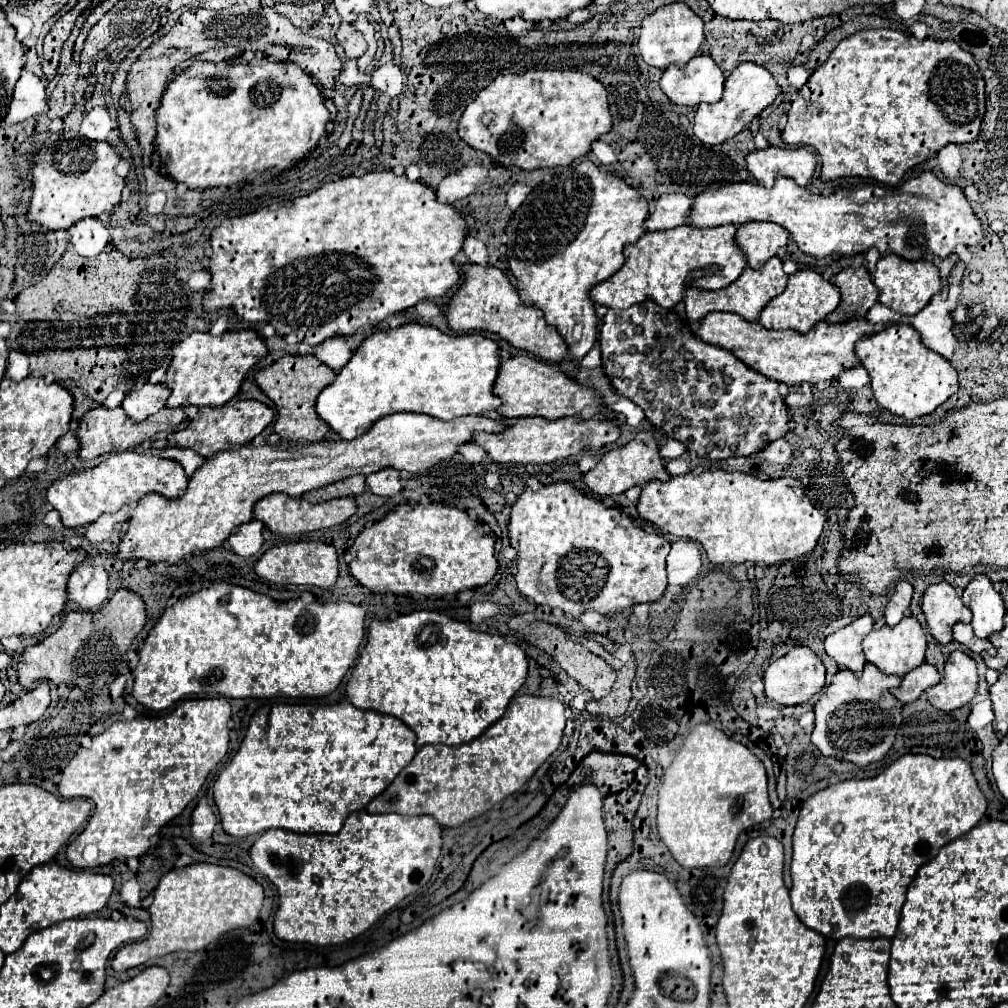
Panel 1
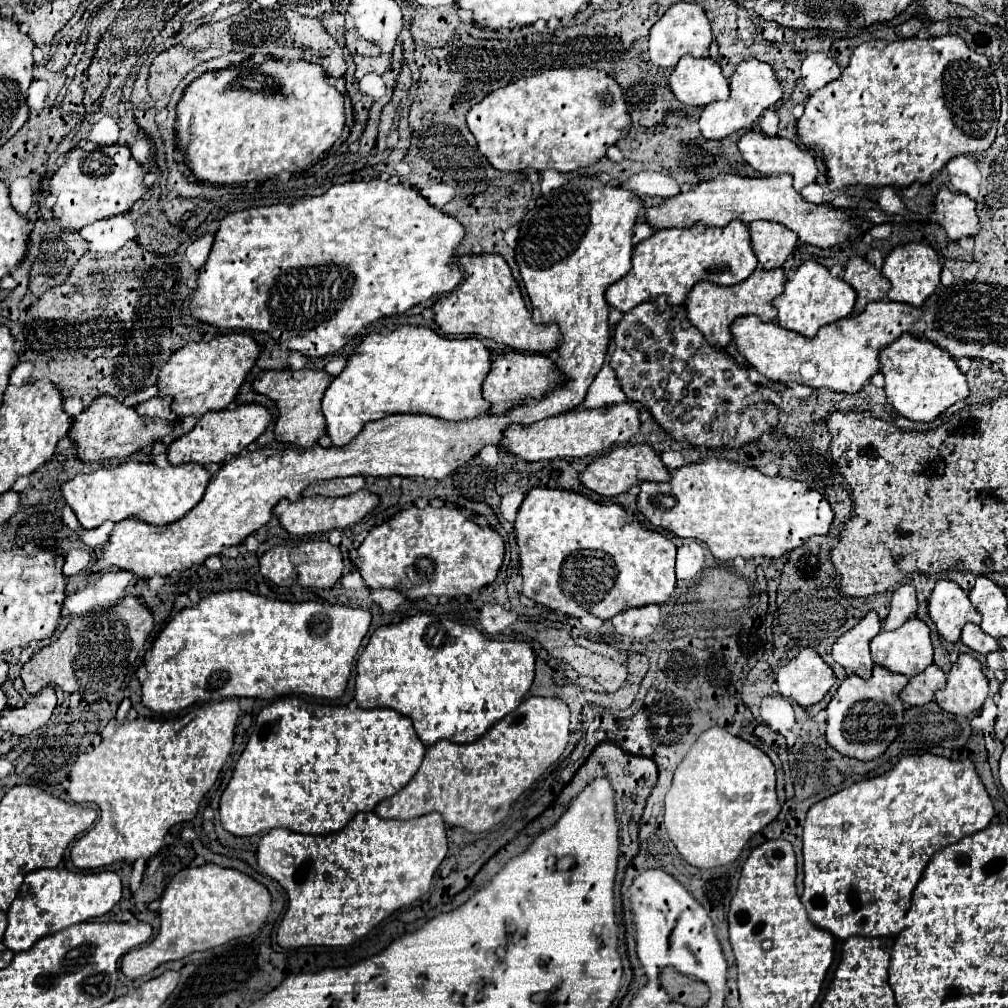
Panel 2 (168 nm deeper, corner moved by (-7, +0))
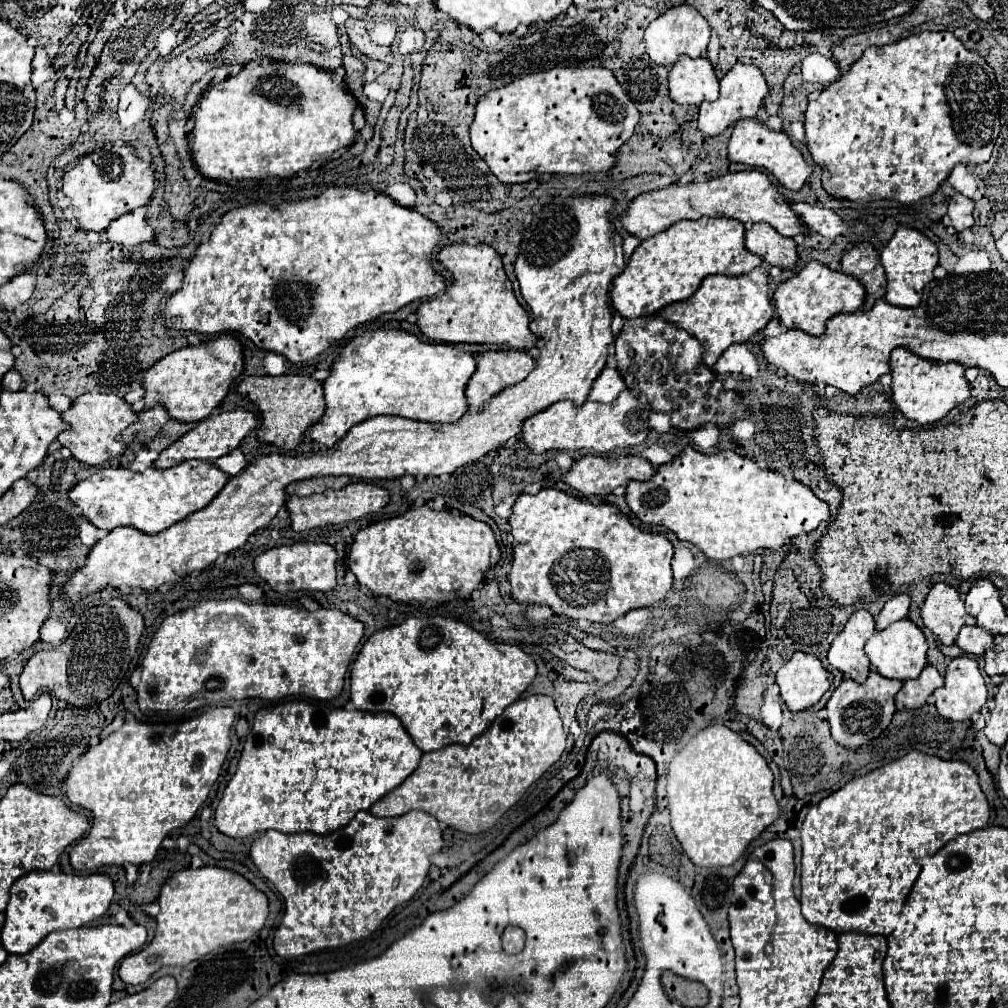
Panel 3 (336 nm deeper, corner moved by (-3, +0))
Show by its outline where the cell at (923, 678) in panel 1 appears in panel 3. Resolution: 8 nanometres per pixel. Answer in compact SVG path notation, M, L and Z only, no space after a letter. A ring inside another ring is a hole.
M927 664L917 678L903 682L903 688L895 696L895 702L899 708L909 708L909 710L921 708L933 694L933 690L939 688L941 684L943 676L937 672L937 668Z

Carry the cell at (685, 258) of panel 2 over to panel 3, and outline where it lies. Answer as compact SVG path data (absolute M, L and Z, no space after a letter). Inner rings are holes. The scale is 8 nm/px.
M699 218L699 220L675 222L667 230L643 240L635 248L635 252L631 254L627 268L613 280L613 286L611 286L611 292L609 292L613 308L623 318L649 316L649 314L659 312L663 306L667 306L671 302L687 300L699 288L701 280L711 276L711 274L723 274L723 276L749 274L763 260L745 248L743 234L745 234L745 228L743 228L743 224L739 220L731 220L731 218Z

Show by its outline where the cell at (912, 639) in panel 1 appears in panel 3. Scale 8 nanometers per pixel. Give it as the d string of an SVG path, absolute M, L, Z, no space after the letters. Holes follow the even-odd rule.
M903 618L891 624L889 628L875 632L865 644L865 654L869 656L871 666L885 678L909 680L909 678L917 678L927 664L927 642L923 632L909 618Z

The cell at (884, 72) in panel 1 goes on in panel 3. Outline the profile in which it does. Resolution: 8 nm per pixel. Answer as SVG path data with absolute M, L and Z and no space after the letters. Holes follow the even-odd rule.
M921 32L913 34L909 38L903 38L895 44L887 46L869 46L863 56L849 68L847 74L841 76L835 84L825 88L815 102L809 102L805 112L805 142L807 148L815 160L823 168L823 188L827 194L835 198L847 198L847 200L897 200L901 204L917 202L925 196L931 196L939 184L945 180L945 176L951 172L955 164L981 164L987 162L991 156L991 150L995 146L997 134L999 134L999 84L995 80L995 74L991 66L985 62L983 56L967 50L951 32Z

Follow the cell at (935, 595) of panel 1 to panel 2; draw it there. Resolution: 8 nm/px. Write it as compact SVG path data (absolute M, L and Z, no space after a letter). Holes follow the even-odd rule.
M939 580L929 598L929 616L937 632L947 642L959 642L961 630L967 622L981 624L981 614L973 608L967 594L957 582Z

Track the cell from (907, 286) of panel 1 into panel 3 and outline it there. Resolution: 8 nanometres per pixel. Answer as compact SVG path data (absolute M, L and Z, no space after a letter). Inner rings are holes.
M901 226L893 238L887 242L887 246L881 252L881 264L887 274L887 294L885 300L893 306L917 306L921 302L921 292L927 282L933 280L933 270L937 266L937 246L923 236L921 232L913 228Z

